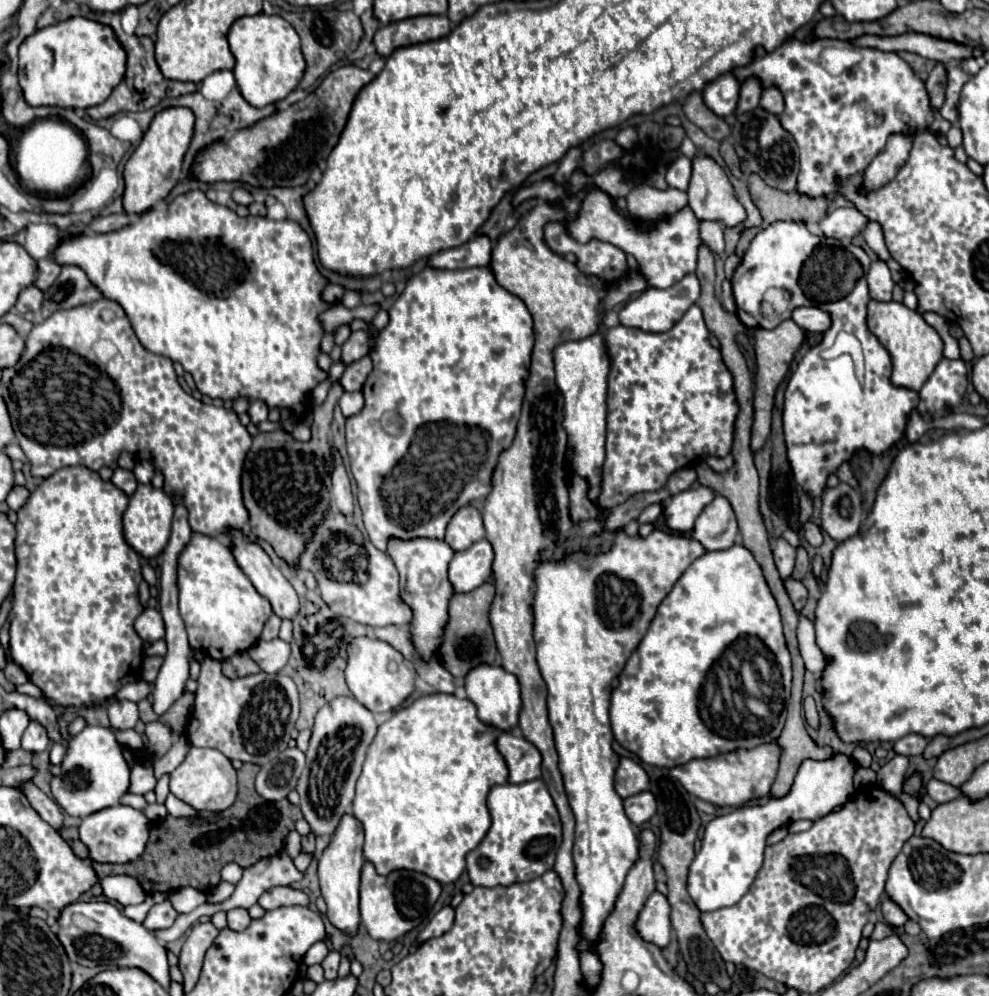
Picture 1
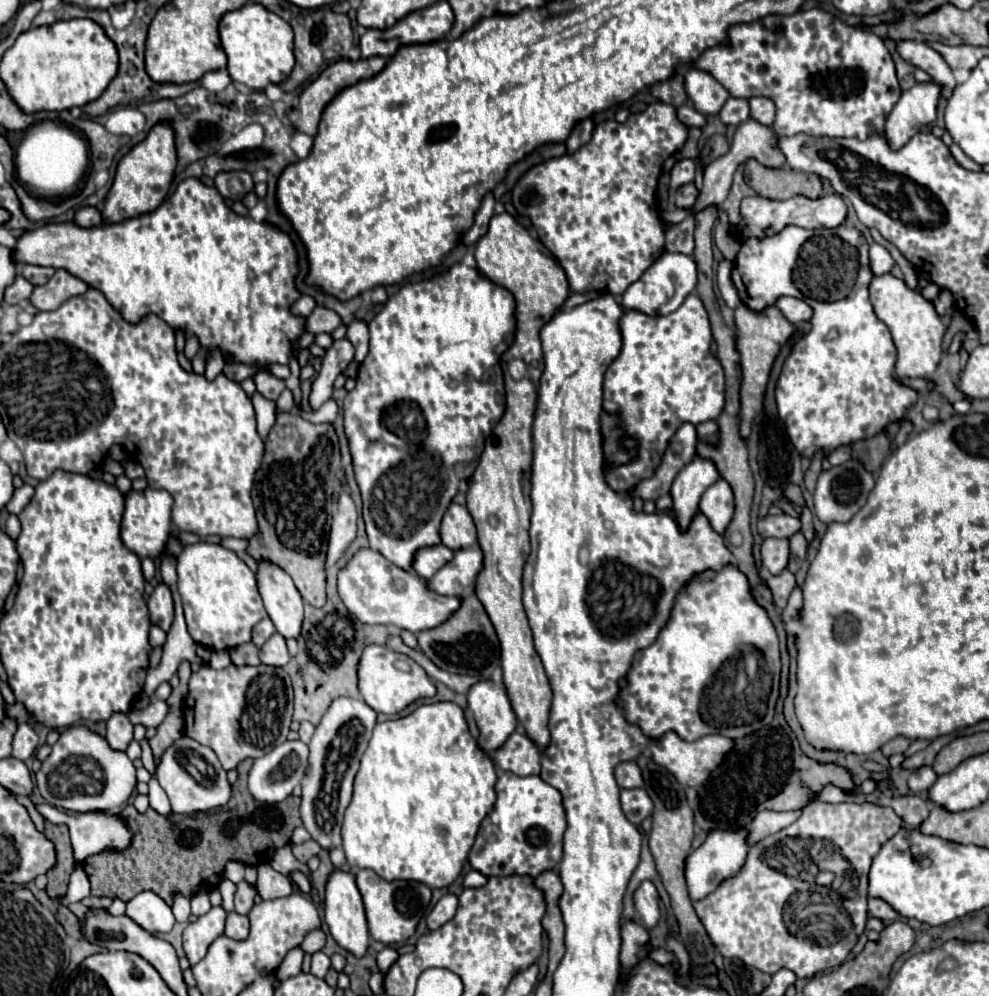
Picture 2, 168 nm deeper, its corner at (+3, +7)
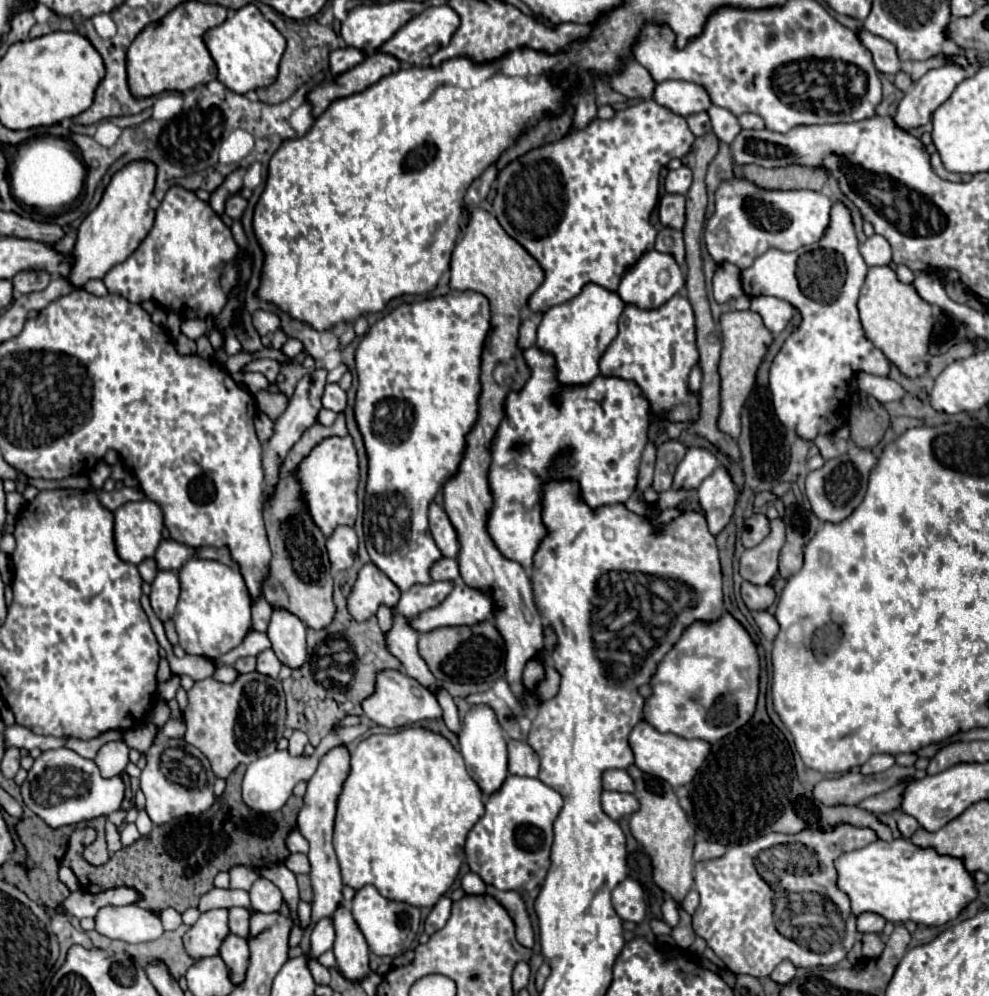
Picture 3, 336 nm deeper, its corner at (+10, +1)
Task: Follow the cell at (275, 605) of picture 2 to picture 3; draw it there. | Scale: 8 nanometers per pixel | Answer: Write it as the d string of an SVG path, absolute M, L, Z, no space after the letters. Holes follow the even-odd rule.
M274 608L266 634L282 664L300 668L306 662L306 624L298 616L284 608Z

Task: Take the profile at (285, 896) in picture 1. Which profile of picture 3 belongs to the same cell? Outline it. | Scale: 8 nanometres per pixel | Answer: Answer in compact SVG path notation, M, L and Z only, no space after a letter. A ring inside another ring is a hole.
M258 878L250 888L252 908L258 912L276 912L282 906L282 892L266 878Z

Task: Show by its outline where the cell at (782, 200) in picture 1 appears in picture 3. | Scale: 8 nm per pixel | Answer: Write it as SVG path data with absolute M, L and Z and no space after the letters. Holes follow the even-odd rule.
M742 166L742 178L764 190L822 190L828 176L824 170L806 170L802 166L784 166L766 170L762 166Z

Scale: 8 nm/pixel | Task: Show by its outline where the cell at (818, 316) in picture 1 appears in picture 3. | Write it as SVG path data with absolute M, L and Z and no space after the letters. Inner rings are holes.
M772 296L752 298L750 308L762 316L764 324L768 326L768 330L772 334L780 334L794 316L794 306L790 302L780 300L780 298L772 298Z

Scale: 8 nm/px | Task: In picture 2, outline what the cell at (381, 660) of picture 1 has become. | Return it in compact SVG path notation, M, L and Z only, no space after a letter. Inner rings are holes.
M367 646L359 662L359 692L361 698L381 714L399 714L411 702L419 698L433 698L437 694L435 684L425 670L405 654L391 652L387 646Z

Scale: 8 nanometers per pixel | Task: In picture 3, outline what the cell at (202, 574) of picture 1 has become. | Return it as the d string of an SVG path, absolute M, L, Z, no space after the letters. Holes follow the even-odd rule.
M190 558L178 572L180 600L172 622L186 654L216 660L236 648L252 628L252 596L242 574L226 564L206 558Z

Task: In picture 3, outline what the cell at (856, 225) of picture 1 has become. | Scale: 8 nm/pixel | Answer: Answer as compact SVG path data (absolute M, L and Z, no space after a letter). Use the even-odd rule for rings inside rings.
M744 178L722 182L716 190L716 212L710 218L704 240L710 256L720 262L750 266L754 258L770 248L798 250L822 238L830 224L832 202L822 192L814 190L762 190Z

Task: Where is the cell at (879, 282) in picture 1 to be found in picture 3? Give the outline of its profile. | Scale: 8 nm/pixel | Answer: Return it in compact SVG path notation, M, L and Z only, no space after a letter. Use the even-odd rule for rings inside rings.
M874 234L870 236L864 244L860 244L860 254L864 256L866 264L872 266L888 266L892 262L892 252L890 252L890 244L886 242L886 238Z

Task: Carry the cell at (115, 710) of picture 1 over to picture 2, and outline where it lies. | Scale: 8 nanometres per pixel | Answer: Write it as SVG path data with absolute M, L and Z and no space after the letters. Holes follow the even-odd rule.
M113 714L107 720L105 738L113 750L121 750L121 752L127 750L129 742L133 740L133 724L127 720L127 714Z

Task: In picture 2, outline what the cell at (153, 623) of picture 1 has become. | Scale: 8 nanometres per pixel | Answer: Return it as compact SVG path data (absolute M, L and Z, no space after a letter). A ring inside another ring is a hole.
M161 582L153 594L149 596L149 616L153 624L159 624L165 632L169 632L171 624L173 624L173 596L171 596L171 588Z

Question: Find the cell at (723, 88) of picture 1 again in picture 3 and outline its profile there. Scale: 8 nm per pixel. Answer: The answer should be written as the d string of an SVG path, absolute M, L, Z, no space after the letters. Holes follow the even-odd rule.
M682 80L660 82L654 90L654 100L680 116L706 112L712 106L712 100L702 86Z

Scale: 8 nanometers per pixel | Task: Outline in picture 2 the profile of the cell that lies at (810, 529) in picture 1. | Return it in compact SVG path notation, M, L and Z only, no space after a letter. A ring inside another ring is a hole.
M767 514L765 518L759 518L757 530L761 538L789 538L791 534L801 530L799 518L781 514L781 516L771 516Z

